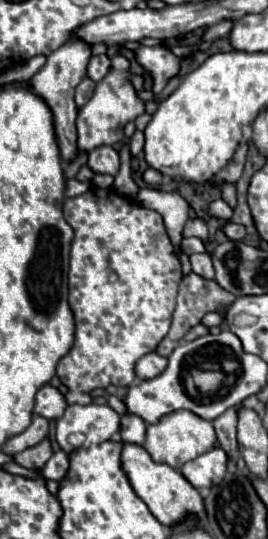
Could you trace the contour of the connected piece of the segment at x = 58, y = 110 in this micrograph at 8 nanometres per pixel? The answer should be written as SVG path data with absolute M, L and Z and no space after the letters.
M70 39L60 49L56 49L54 53L48 55L46 65L28 83L30 89L38 97L42 97L46 101L46 105L50 107L52 117L54 117L54 129L56 129L60 153L62 153L62 159L68 163L76 157L76 151L78 151L76 149L76 125L74 125L78 107L74 105L74 89L86 77L88 61L90 61L90 45L86 45L84 41L78 41L78 39Z

